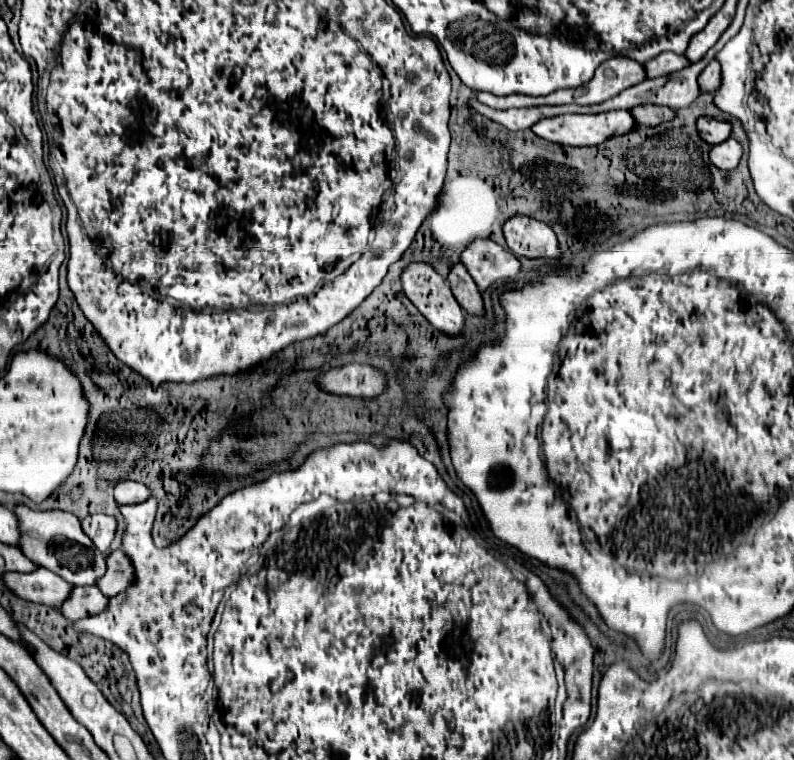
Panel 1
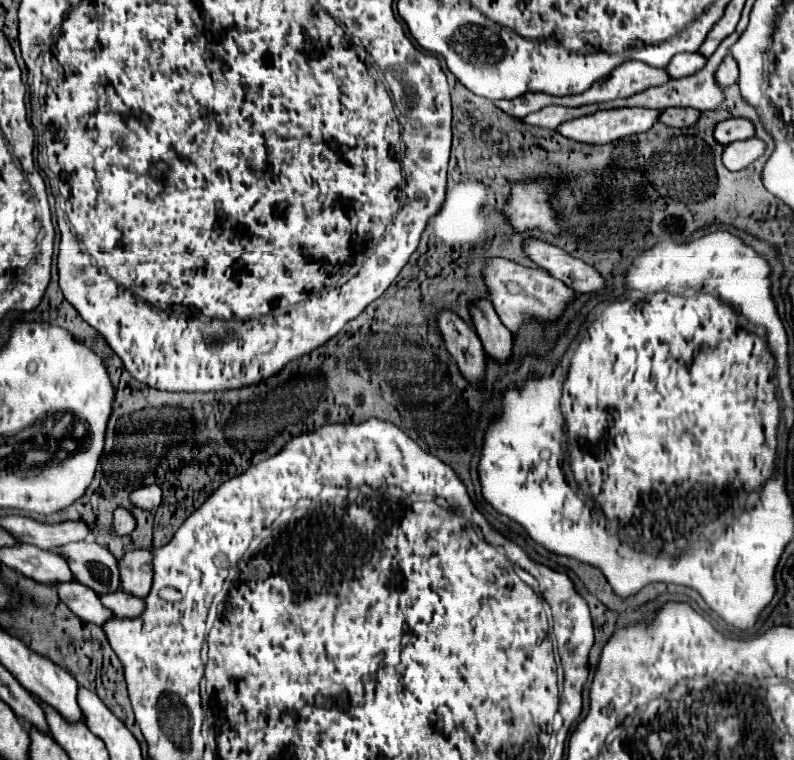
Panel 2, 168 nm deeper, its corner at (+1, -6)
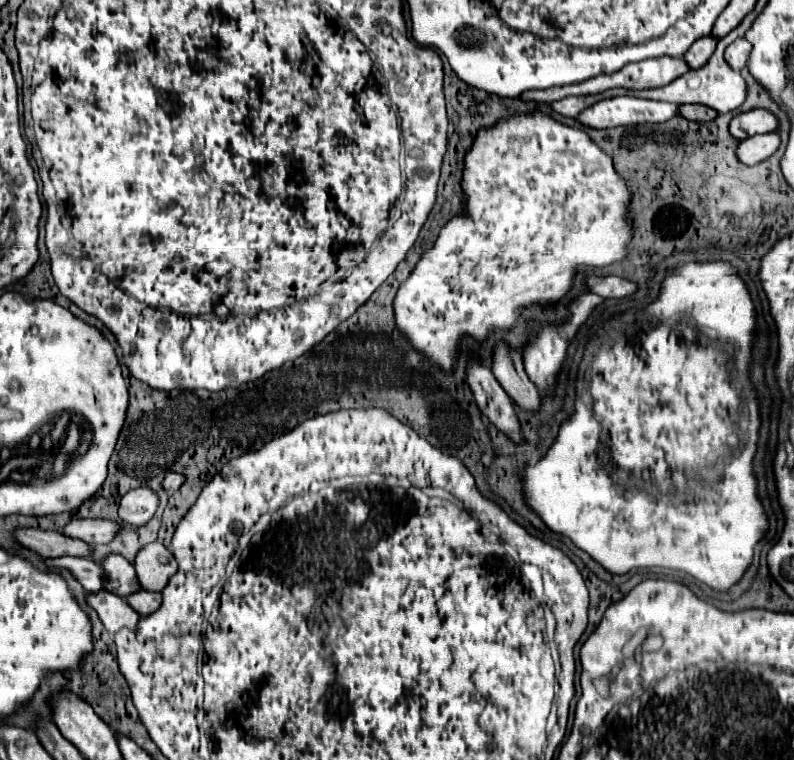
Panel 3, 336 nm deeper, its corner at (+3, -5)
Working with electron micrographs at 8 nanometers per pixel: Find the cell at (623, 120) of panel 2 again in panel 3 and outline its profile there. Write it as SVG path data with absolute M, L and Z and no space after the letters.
M612 97L584 109L578 119L596 129L636 123L664 123L678 113L678 107L680 105L676 103L648 101L638 97Z

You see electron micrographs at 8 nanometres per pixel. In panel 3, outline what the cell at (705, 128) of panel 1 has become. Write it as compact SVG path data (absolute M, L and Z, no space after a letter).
M752 109L752 111L740 113L730 123L730 133L740 141L756 133L768 133L776 129L778 129L778 119L768 109Z

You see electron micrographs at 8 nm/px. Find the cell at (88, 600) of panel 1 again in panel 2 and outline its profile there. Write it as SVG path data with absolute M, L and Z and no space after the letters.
M120 590L104 594L104 596L100 596L100 600L102 600L102 606L108 608L112 612L112 616L116 616L116 618L134 618L144 608L142 598L130 596L130 594L120 592Z

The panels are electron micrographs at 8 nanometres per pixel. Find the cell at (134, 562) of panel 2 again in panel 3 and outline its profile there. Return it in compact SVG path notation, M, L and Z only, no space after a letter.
M154 541L154 543L146 545L144 549L140 549L140 553L136 555L134 567L136 567L142 589L162 591L166 587L168 579L178 569L178 563L176 563L174 555L162 543Z

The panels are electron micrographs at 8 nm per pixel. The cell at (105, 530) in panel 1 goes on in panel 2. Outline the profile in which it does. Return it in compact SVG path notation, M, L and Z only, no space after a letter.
M118 508L114 512L114 522L112 522L112 532L110 534L112 536L126 536L134 530L134 526L136 526L136 522L134 522L132 514L124 508Z

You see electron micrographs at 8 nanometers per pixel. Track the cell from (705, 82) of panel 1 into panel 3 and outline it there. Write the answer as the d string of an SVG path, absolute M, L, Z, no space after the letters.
M736 39L732 45L728 45L726 49L726 59L728 59L728 65L736 71L740 71L746 61L748 61L748 55L752 51L752 45L748 39Z

